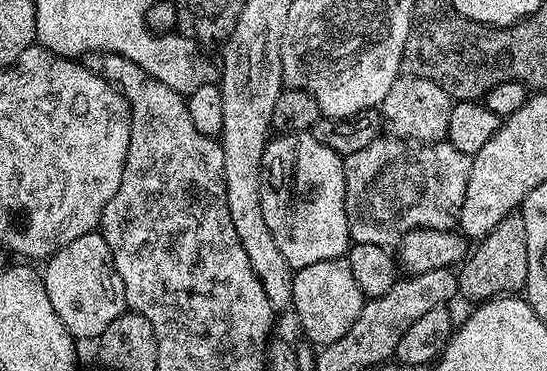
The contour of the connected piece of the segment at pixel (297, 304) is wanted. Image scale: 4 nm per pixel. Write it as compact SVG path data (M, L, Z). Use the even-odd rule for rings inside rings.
M346 257L319 260L319 264L307 264L307 268L293 275L292 313L297 313L297 322L301 330L320 348L335 344L359 320L359 312L365 307L366 297L355 284L354 273Z

